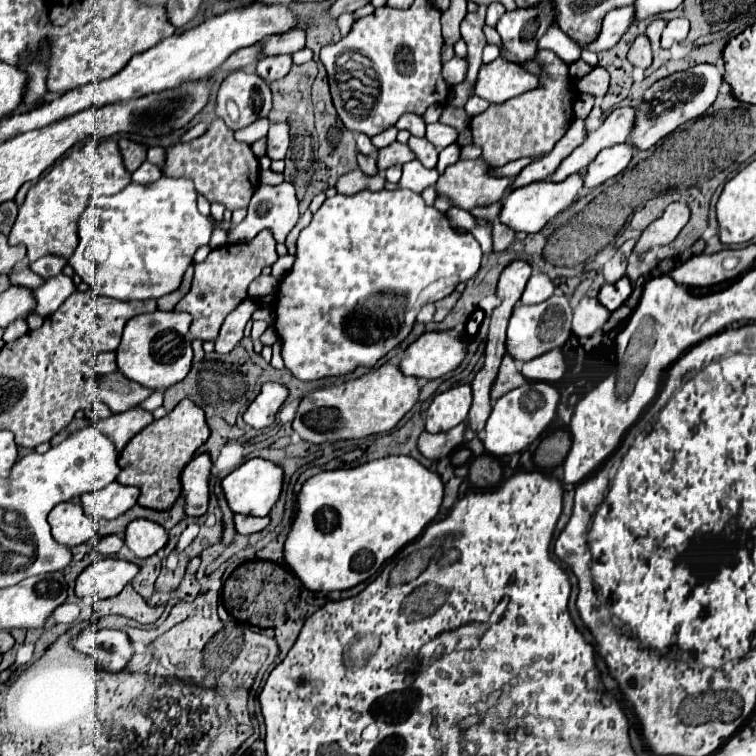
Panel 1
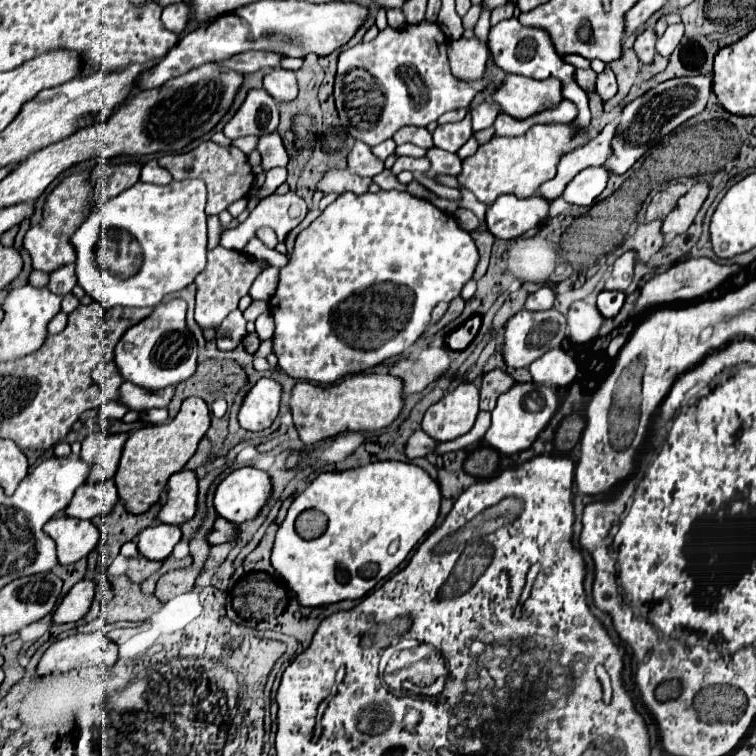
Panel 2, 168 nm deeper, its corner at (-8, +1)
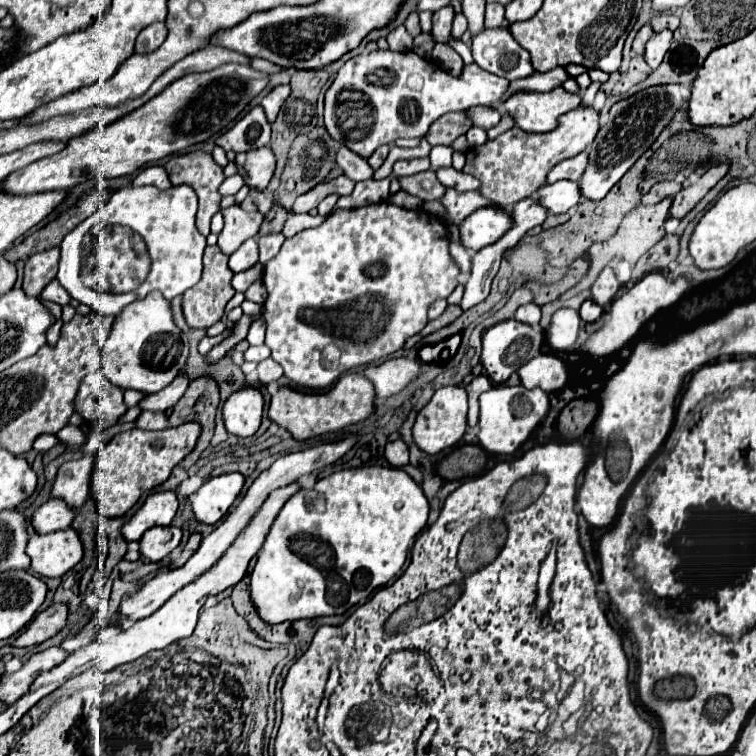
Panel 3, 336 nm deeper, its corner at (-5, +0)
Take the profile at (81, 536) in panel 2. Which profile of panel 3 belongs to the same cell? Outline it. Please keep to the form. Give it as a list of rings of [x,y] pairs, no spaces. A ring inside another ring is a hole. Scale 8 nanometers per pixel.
[[[73,529],[49,535],[31,533],[25,551],[31,559],[31,569],[43,577],[63,577],[83,557],[83,545]]]

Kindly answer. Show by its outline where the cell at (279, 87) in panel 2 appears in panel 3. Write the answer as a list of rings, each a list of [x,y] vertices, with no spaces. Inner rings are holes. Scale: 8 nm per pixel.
[[[279,85],[279,87],[275,87],[269,95],[265,95],[265,99],[261,101],[261,107],[263,107],[263,111],[265,111],[269,123],[275,121],[279,109],[283,107],[283,103],[285,103],[287,97],[289,97],[289,85]]]

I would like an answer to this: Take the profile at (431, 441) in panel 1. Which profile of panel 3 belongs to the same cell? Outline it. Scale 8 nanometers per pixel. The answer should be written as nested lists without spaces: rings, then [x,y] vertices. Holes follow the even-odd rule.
[[[397,439],[393,443],[387,443],[385,445],[385,459],[391,467],[403,467],[409,463],[409,451],[407,451],[407,445]]]

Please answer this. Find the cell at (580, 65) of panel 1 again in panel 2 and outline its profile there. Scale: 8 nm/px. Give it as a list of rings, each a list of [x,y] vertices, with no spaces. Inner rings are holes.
[[[606,66],[600,74],[598,74],[598,82],[596,82],[596,94],[602,98],[602,100],[608,100],[616,94],[616,78],[614,78],[614,72]]]

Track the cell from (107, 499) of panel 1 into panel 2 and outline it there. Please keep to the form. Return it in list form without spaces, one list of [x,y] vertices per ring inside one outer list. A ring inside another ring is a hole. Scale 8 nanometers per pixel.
[[[106,480],[104,484],[84,484],[76,490],[72,502],[66,508],[68,516],[80,518],[80,520],[92,520],[100,514],[112,512],[112,508],[120,502],[118,490],[112,480]]]

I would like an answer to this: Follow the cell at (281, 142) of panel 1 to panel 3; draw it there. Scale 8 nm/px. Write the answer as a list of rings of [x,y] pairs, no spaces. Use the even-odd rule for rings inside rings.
[[[261,147],[247,153],[239,153],[235,157],[235,165],[237,165],[237,171],[243,175],[245,185],[249,189],[263,191],[273,177],[275,157],[269,147]]]

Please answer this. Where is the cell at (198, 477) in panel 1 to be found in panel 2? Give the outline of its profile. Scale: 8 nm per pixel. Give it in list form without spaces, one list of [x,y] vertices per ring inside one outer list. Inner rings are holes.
[[[180,470],[168,480],[166,502],[158,514],[164,524],[184,524],[196,516],[198,476],[194,470]]]

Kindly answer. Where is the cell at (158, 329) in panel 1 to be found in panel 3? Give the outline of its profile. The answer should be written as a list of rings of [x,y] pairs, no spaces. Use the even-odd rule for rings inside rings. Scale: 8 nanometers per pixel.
[[[161,293],[127,305],[113,323],[109,339],[101,347],[101,373],[121,389],[135,389],[147,395],[165,389],[185,367],[187,347],[181,345],[181,331],[175,327],[169,301]]]

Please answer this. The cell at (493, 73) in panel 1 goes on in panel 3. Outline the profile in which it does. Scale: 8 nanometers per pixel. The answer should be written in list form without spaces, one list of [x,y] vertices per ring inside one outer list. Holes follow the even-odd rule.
[[[563,87],[547,93],[515,93],[503,103],[517,127],[529,133],[547,133],[559,125],[559,117],[577,109],[581,95],[567,93]]]

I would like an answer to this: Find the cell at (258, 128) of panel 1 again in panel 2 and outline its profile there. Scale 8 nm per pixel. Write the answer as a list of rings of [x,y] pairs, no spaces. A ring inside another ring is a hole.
[[[242,136],[242,138],[236,138],[236,140],[234,140],[234,144],[236,144],[242,152],[250,154],[250,152],[256,148],[258,138],[260,138],[260,136]]]

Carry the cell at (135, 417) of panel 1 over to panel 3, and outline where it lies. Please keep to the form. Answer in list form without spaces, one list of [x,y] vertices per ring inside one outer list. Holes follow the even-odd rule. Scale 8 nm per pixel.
[[[81,457],[67,461],[59,467],[57,479],[51,489],[51,499],[63,499],[71,509],[79,509],[91,495],[91,471],[95,457]]]

